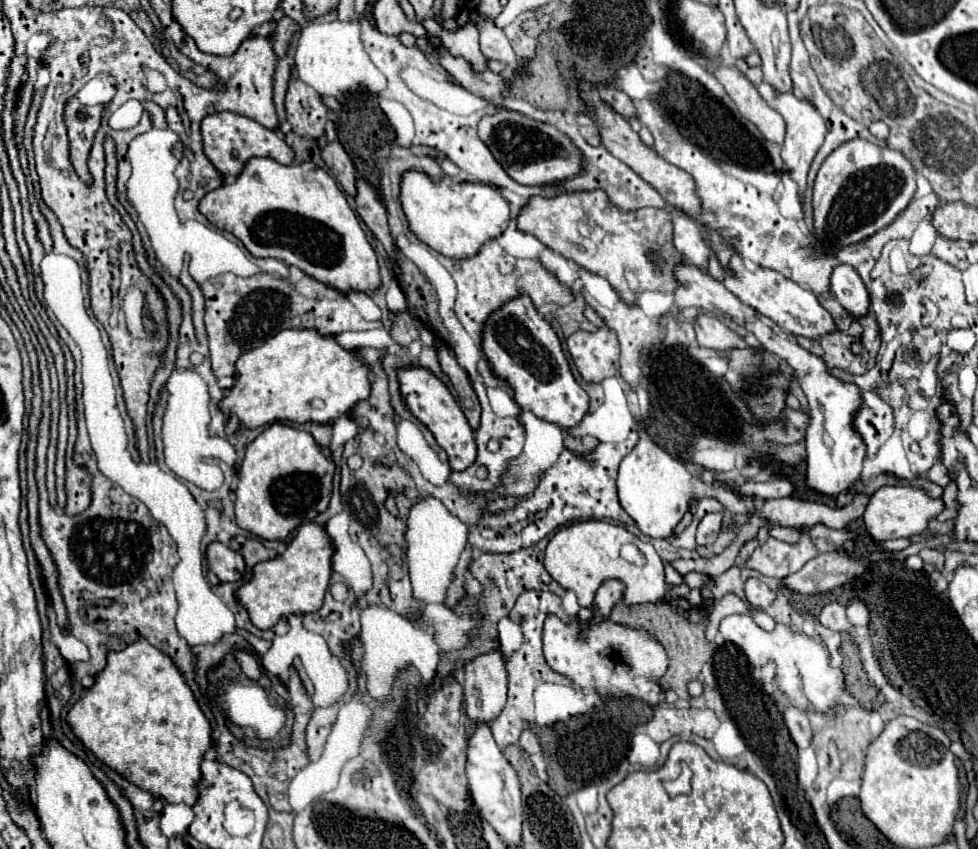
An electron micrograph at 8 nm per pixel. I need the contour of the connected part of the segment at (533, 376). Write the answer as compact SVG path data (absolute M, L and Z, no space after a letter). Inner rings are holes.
M518 295L506 301L502 307L498 307L494 313L490 313L490 317L482 327L480 337L482 337L482 351L492 371L512 387L514 399L524 411L532 411L538 419L554 423L564 431L580 423L580 419L588 411L588 393L576 383L558 335L554 333L552 325L534 309L528 295Z

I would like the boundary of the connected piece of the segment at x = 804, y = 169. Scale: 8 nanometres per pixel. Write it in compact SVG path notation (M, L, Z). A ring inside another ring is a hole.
M762 83L758 85L758 93L764 97L764 101L768 101L768 105L772 105L786 121L786 141L782 145L782 161L786 163L786 169L792 177L792 181L796 181L798 185L798 199L800 203L804 203L804 191L806 191L806 177L808 177L808 169L810 163L814 159L814 155L818 153L820 145L824 143L826 137L826 121L824 117L818 113L818 109L806 101L806 99L798 99L794 93L780 93L776 91L772 85Z

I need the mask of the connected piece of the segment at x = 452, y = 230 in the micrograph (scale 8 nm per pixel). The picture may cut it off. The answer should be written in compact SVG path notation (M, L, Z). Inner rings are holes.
M408 169L400 175L400 203L402 211L408 219L410 231L428 247L434 251L450 257L450 259L470 259L480 253L486 241L498 237L510 223L510 211L506 199L490 185L486 183L468 183L468 181L452 181L450 177L442 177L440 181L432 181L428 173L418 169ZM458 185L464 185L464 193L458 189Z

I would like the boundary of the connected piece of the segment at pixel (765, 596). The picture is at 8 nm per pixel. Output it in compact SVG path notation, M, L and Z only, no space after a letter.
M748 579L744 585L744 593L754 609L766 609L776 599L776 591L762 583L760 579Z

